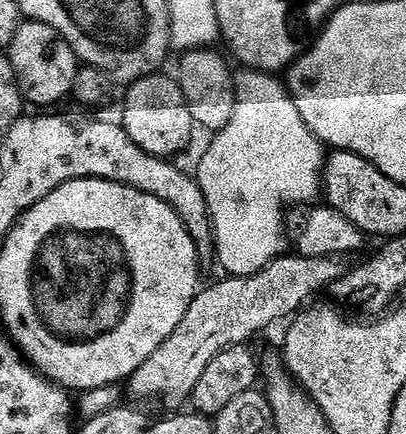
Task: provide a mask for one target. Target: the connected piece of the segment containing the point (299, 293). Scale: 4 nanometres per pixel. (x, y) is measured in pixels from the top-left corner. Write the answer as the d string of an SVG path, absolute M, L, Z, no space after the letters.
M281 255L275 258L262 271L258 271L249 277L225 276L225 281L220 281L217 285L212 285L209 289L201 288L196 294L196 298L190 303L182 323L178 323L176 330L167 337L163 343L132 372L132 376L126 382L127 392L133 393L140 401L164 401L168 411L180 411L185 408L186 402L191 398L194 387L198 387L198 379L202 379L202 371L210 367L212 360L219 355L222 350L229 345L243 345L251 342L255 333L260 333L263 329L271 327L275 321L280 321L283 317L291 318L301 312L313 300L312 293L319 289L331 290L336 280L344 276L346 266L343 260L335 256L327 257L303 257L299 255Z

